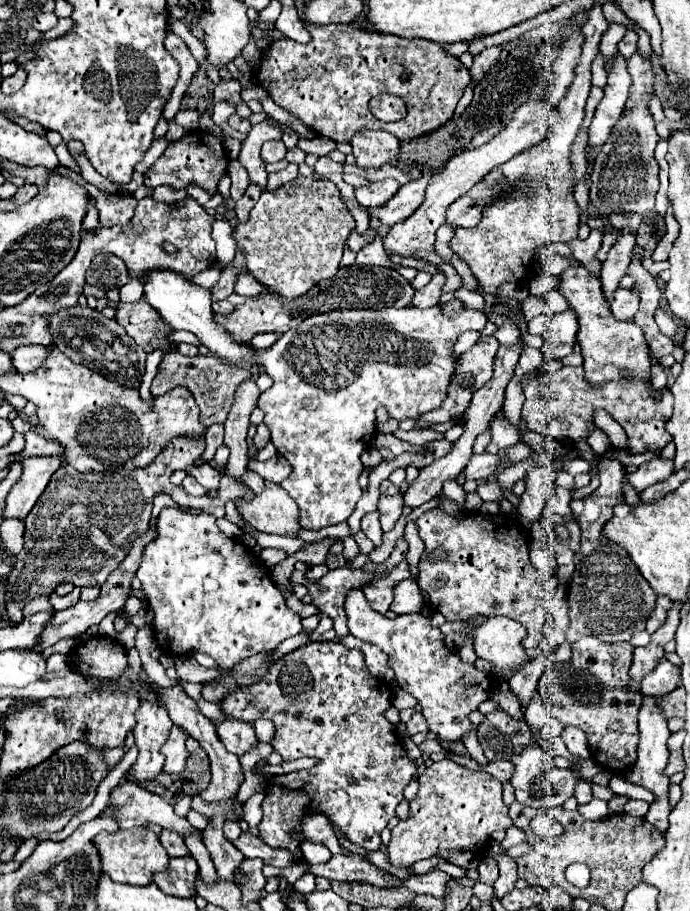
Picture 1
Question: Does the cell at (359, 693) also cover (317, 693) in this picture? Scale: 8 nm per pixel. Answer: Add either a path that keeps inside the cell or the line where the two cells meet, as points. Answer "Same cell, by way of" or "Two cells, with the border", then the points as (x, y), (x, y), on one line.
Same cell, by way of (357, 693), (344, 709), (315, 710)

